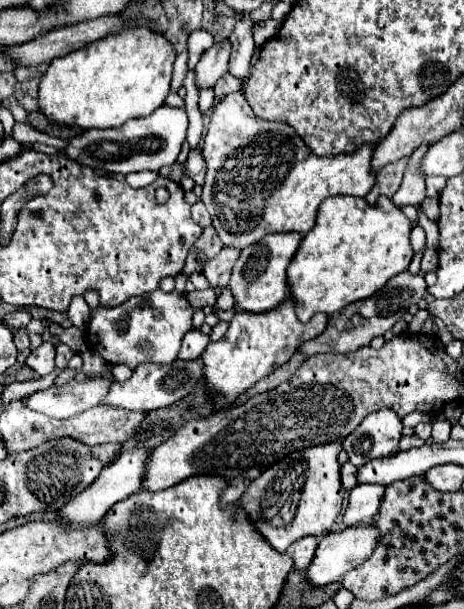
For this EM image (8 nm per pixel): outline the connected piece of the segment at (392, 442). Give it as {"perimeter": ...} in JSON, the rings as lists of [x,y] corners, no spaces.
{"perimeter":[[[379,409],[377,413],[367,415],[367,419],[347,435],[343,449],[347,451],[349,461],[355,467],[361,467],[371,459],[395,455],[399,451],[401,431],[401,417],[391,409]]]}

